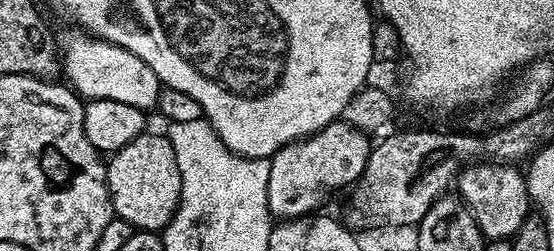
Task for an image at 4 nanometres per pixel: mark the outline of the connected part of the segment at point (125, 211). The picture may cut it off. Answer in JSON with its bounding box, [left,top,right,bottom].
[105,133,181,232]

